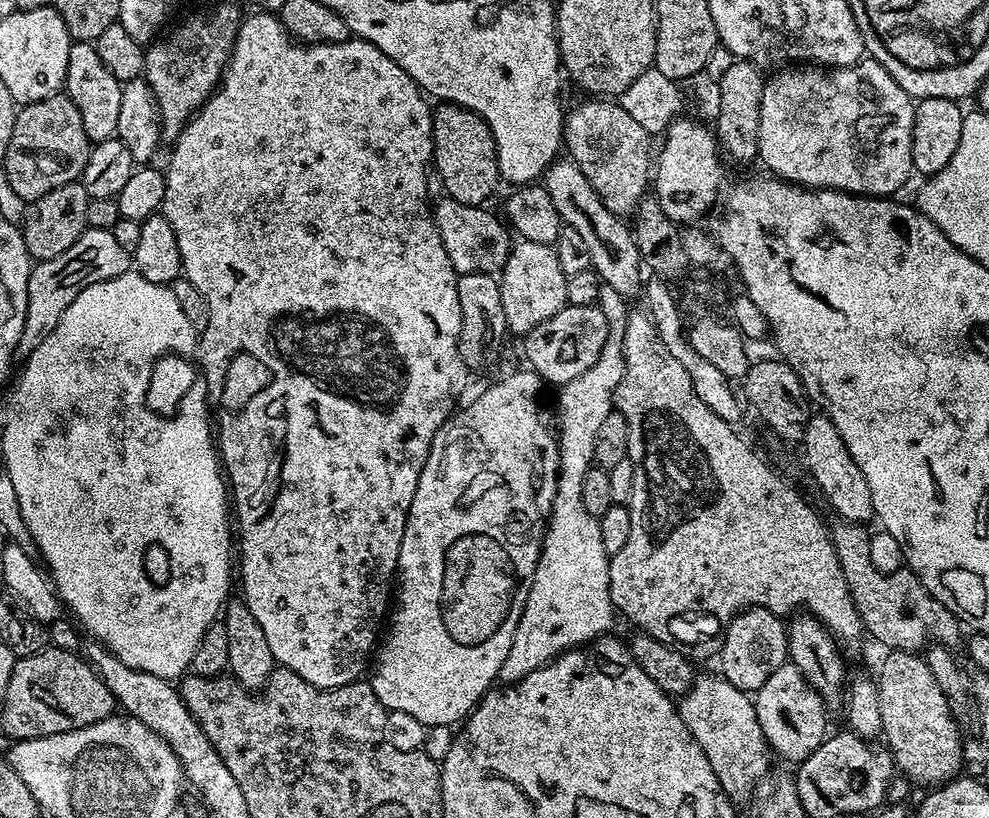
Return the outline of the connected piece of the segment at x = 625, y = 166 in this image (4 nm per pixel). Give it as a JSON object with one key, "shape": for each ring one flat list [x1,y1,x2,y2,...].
{"shape":[[590,98,565,115,564,146,608,210,628,218,638,210,652,180,652,136,614,100]]}

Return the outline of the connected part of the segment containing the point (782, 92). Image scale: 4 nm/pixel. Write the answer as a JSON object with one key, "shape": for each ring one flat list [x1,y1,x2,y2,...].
{"shape":[[862,58,857,64,851,64,845,68,829,68,820,66,788,66,783,70,776,70,773,76,767,77,764,89,762,90,762,106,760,107,760,121,758,122,758,160,768,167,767,171,771,175,778,176,782,180,789,180,791,184,799,184,806,188,829,188,830,190,838,190,839,192,853,192,855,196,879,196,881,198,892,198,897,195,896,191,907,182,911,176,914,176,912,167,912,131,914,130,914,114,916,113,916,104,913,97,906,94,906,90,902,90,902,86,898,86,898,82,894,82,894,78,890,78,890,74,874,59]]}

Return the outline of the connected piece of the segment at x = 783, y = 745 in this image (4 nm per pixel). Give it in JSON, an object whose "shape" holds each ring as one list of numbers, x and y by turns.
{"shape":[[785,662,762,682,762,686,754,694,758,726,762,726,762,734,766,738,769,749,788,760,799,762,805,760,829,735,829,709,824,699,806,682,802,670,791,662]]}

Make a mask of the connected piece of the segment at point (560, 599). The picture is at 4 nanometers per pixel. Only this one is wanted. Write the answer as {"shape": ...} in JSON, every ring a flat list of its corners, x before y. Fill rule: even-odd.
{"shape":[[601,284,598,307,602,314,606,314,608,323,606,346,602,346,602,354,598,354,598,362,594,362,590,370,559,389,560,401,554,412,558,417,560,485,556,487,552,513,548,515,548,526,544,529,544,542,534,570,532,589,530,594,526,594,522,618,518,622,518,630,514,630,514,642,510,642,510,654,506,654,506,662,502,662,499,679,504,682,520,680,563,652,589,644,591,640,613,631,610,558,606,554,606,546,602,546,600,521,588,513,582,502,582,478,586,478,594,464,594,434,598,434,598,426,602,426,606,414,614,411,614,397,622,371,626,318,630,311,628,304,629,301,618,294,618,290]]}

